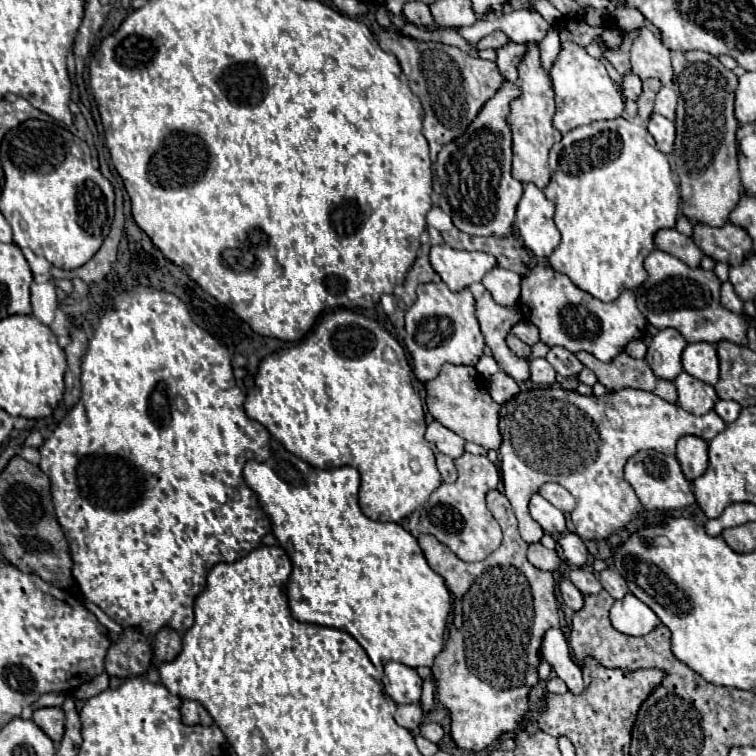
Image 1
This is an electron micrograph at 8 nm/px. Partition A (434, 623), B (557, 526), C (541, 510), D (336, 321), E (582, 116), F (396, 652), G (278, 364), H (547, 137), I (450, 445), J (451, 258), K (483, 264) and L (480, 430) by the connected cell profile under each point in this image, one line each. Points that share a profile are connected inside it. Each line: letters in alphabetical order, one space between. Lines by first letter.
A F
B C
D G
E
H
I
J K
L

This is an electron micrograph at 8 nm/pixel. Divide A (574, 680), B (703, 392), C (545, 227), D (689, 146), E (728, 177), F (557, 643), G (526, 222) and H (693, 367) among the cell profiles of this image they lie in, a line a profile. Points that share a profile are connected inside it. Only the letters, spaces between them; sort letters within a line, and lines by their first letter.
A F
B
C G
D E
H

